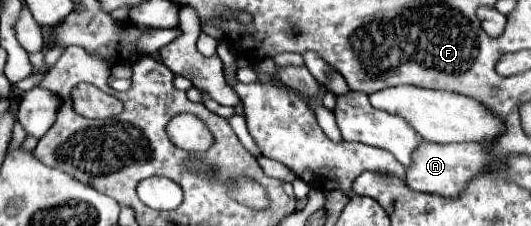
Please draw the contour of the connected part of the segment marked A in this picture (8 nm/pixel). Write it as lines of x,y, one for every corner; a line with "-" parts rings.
423,141
415,153
413,161
405,171
405,181
415,191
427,191
427,193
439,193
445,197
455,197
471,177
481,173
487,165
487,153
485,147
479,143
427,143

